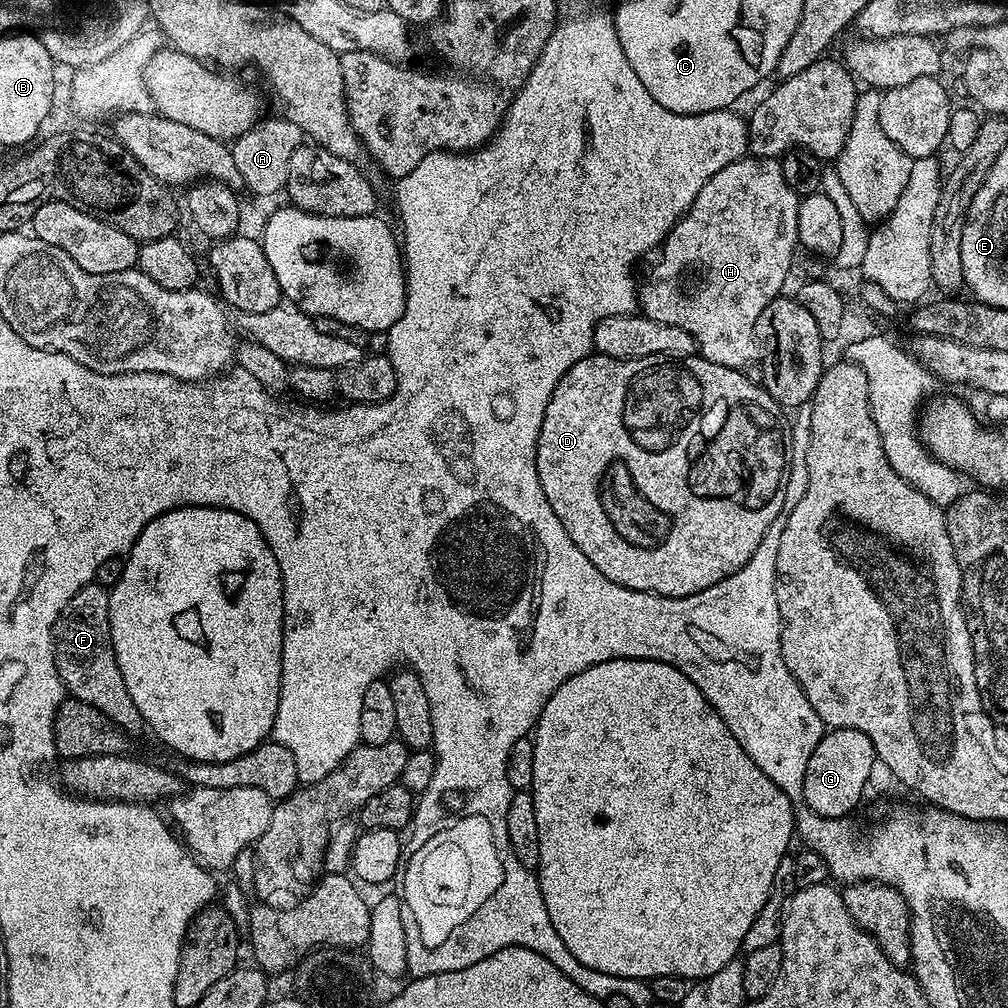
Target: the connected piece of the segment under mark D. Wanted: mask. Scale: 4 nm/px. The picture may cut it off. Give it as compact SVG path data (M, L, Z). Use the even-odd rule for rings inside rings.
M590 354L574 362L558 382L546 406L536 443L538 478L554 514L558 514L562 526L566 526L566 534L570 534L574 546L578 546L578 550L582 550L582 554L586 554L586 558L590 558L610 582L618 582L639 592L657 592L659 596L693 596L742 570L764 541L773 522L781 519L786 508L784 487L788 484L790 471L788 455L792 452L792 428L784 417L787 416L785 409L748 374L739 368L718 366L718 362L710 362L699 354L635 356L632 360Z

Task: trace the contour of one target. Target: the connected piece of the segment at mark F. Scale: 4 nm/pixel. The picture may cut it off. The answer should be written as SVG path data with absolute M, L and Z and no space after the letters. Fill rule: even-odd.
M90 583L78 590L78 594L74 594L60 611L55 626L56 665L69 697L102 710L110 722L129 734L135 734L139 728L145 727L145 723L138 714L138 706L134 706L134 698L130 698L130 690L126 690L126 682L122 682L122 670L118 670L110 630L108 594L109 589L101 584Z

